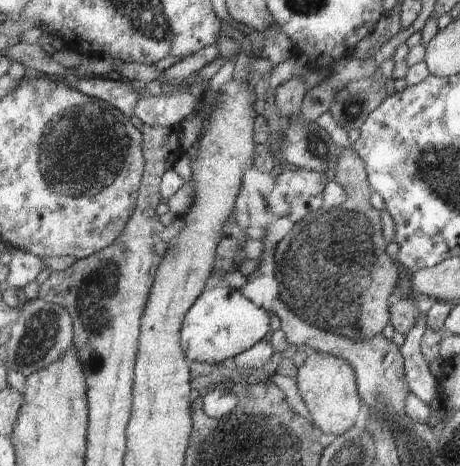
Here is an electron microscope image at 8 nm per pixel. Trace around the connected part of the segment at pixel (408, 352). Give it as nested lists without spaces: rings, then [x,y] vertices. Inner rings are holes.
[[[421,312],[414,330],[406,336],[400,352],[406,363],[406,382],[426,404],[432,406],[440,398],[439,379],[432,374],[430,364],[422,354],[422,335],[428,325],[428,313]]]

